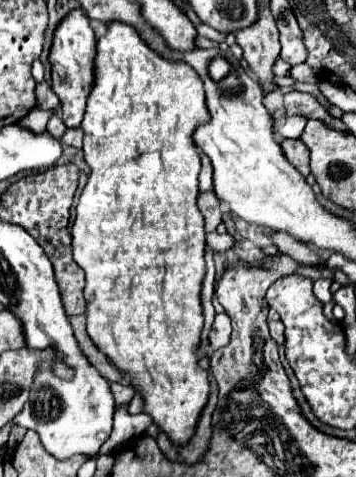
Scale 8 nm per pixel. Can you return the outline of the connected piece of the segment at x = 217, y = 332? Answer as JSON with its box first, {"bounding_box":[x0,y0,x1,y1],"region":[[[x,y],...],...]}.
{"bounding_box":[208,317,230,349],"region":[[[218,317],[214,319],[214,325],[210,329],[210,335],[208,335],[208,341],[210,341],[210,347],[212,349],[220,349],[224,347],[228,341],[230,341],[230,319],[228,317]]]}

